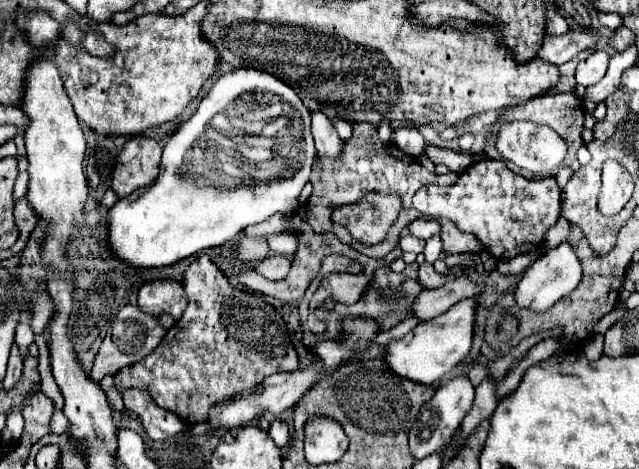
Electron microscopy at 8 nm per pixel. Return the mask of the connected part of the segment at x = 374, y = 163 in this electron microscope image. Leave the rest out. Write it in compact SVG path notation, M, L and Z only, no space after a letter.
M369 123L353 125L353 137L345 141L343 155L337 163L315 163L311 173L313 183L313 195L305 203L307 223L313 231L325 233L331 231L331 211L337 205L349 205L353 201L359 201L367 193L381 193L381 195L397 195L403 201L403 211L399 215L399 229L405 227L411 219L419 217L419 213L411 207L411 199L417 193L419 187L425 183L445 183L453 185L457 181L457 173L449 171L447 175L437 175L427 171L423 165L419 165L417 159L405 155L395 143L381 143L377 137L377 129Z

